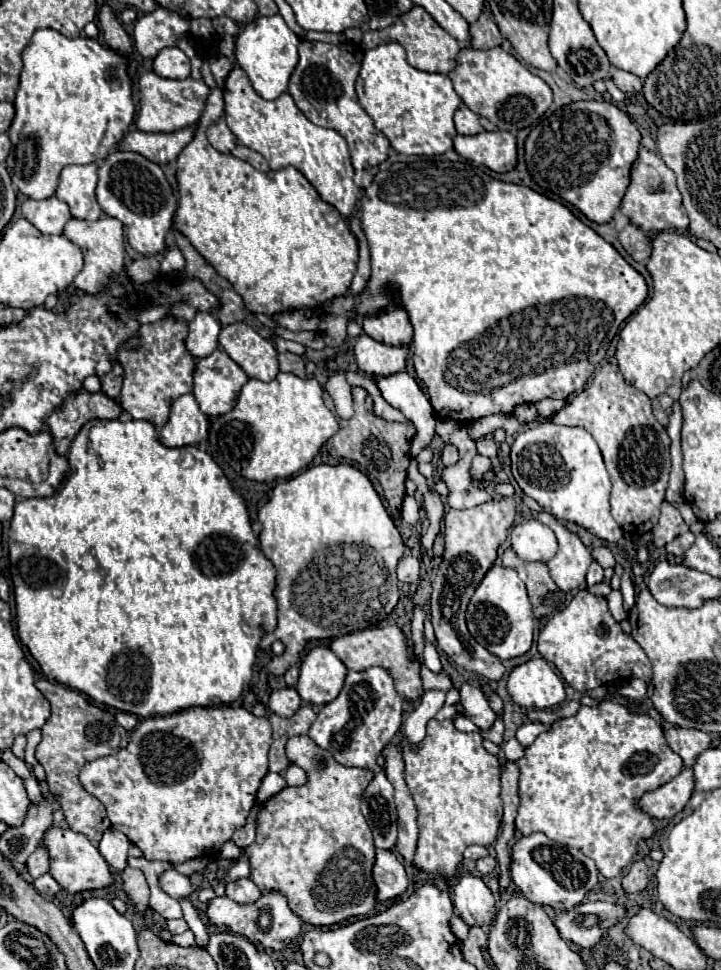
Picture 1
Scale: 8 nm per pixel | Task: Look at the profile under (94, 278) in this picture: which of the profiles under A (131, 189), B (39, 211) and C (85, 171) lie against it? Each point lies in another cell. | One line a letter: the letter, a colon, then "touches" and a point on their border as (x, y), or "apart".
A: touches (122, 225)
B: touches (65, 225)
C: touches (86, 219)

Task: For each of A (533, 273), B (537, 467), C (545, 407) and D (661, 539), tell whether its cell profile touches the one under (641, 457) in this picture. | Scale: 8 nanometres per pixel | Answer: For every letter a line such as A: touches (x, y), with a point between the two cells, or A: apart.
A: touches (591, 376)
B: touches (604, 465)
C: touches (558, 410)
D: touches (659, 516)

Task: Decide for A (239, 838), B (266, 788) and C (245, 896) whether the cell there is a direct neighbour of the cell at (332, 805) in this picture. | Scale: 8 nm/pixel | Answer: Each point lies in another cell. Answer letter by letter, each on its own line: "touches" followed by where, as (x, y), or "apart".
A: touches (254, 828)
B: touches (272, 795)
C: touches (256, 885)

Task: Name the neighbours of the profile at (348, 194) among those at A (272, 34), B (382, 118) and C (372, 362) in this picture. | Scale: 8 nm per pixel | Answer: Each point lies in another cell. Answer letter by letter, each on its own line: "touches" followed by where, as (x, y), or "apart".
A: touches (254, 88)
B: apart
C: apart

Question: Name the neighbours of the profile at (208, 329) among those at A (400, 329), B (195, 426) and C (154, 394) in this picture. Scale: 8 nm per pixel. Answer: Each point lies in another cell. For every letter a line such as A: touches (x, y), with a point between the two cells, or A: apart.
A: apart
B: apart
C: touches (185, 345)

